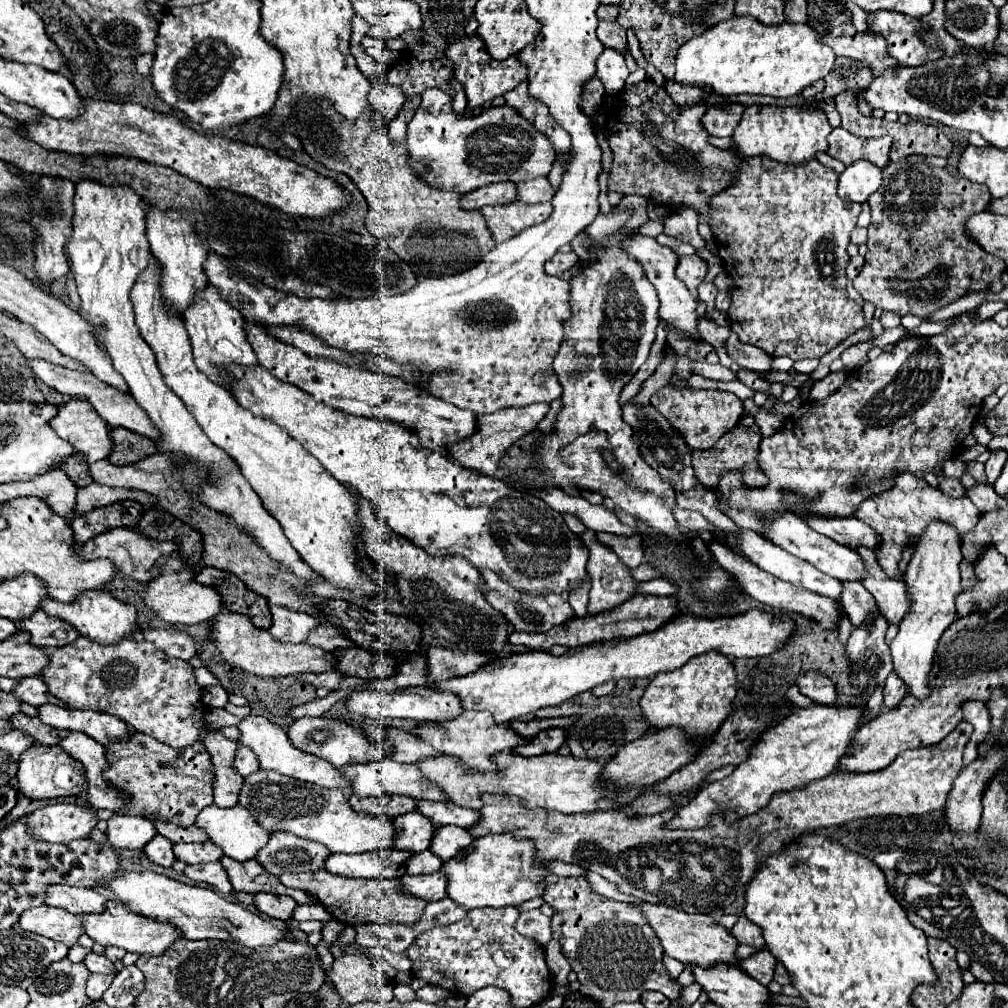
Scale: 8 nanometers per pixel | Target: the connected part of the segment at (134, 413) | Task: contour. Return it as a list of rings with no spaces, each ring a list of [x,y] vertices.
[[[28,359],[28,365],[30,369],[34,371],[34,375],[44,381],[48,387],[56,389],[58,393],[64,393],[64,395],[70,395],[70,397],[76,397],[76,399],[86,399],[94,405],[96,413],[110,425],[110,427],[126,427],[130,431],[136,431],[136,433],[142,433],[150,439],[156,439],[156,429],[154,425],[150,425],[150,419],[148,415],[136,405],[136,401],[130,397],[130,393],[120,393],[116,391],[114,387],[106,385],[104,381],[98,381],[92,373],[84,373],[84,371],[78,371],[78,369],[64,369],[62,365],[52,365],[48,361],[36,361],[36,359]]]

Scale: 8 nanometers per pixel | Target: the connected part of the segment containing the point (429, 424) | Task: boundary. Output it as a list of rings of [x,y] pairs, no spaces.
[[[246,323],[246,337],[254,353],[258,355],[258,363],[274,377],[296,385],[298,389],[310,393],[316,401],[326,403],[328,407],[346,411],[350,415],[376,417],[400,423],[402,427],[414,431],[418,435],[420,445],[424,445],[424,449],[432,453],[450,457],[450,443],[476,433],[476,415],[472,411],[458,409],[456,405],[430,395],[428,391],[404,381],[402,377],[380,375],[362,365],[338,363],[330,357],[310,357],[300,349],[272,337],[266,327],[258,323]]]

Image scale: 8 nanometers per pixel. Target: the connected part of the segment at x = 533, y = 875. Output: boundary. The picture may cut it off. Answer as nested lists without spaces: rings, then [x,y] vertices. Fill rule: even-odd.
[[[490,833],[486,837],[474,839],[472,845],[464,849],[464,853],[458,853],[456,857],[444,861],[440,873],[446,875],[448,897],[464,911],[478,907],[518,907],[520,903],[544,893],[542,881],[548,875],[544,863],[534,859],[532,841],[516,839],[510,833]]]

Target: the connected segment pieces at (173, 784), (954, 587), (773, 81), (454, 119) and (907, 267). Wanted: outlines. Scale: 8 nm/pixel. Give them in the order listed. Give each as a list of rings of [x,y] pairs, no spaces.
[[[130,731],[126,741],[106,745],[106,759],[108,767],[102,771],[104,781],[126,797],[126,805],[118,815],[142,815],[152,821],[162,819],[190,827],[196,815],[206,805],[212,805],[216,767],[200,739],[188,749],[172,749],[138,731]]]
[[[936,521],[928,525],[928,529],[920,535],[912,561],[908,563],[908,569],[904,573],[904,583],[914,605],[910,613],[902,619],[896,639],[890,643],[890,651],[894,661],[894,673],[906,683],[908,693],[920,697],[920,701],[928,697],[928,693],[932,693],[932,687],[928,685],[928,673],[932,671],[932,657],[936,653],[936,645],[948,625],[952,625],[956,619],[954,599],[956,593],[962,591],[960,555],[960,537],[956,529]]]
[[[732,17],[716,27],[708,29],[700,37],[692,37],[692,41],[684,43],[676,57],[676,75],[674,81],[680,85],[704,87],[710,85],[720,95],[770,95],[770,97],[794,97],[802,93],[804,87],[812,85],[818,79],[824,79],[834,65],[834,51],[824,45],[818,33],[810,25],[792,25],[782,23],[778,27],[766,27],[754,17]]]
[[[426,89],[422,93],[422,103],[408,125],[408,153],[410,153],[410,169],[416,177],[422,177],[424,183],[444,189],[444,191],[458,191],[468,193],[498,181],[528,181],[534,177],[548,175],[554,161],[554,147],[552,143],[532,129],[526,119],[522,119],[512,107],[490,107],[480,115],[456,115],[452,111],[452,97],[442,93],[440,89]]]
[[[890,163],[882,171],[882,185],[870,195],[868,205],[872,209],[872,223],[868,227],[868,253],[866,265],[854,279],[854,289],[862,299],[874,303],[882,311],[894,311],[898,315],[918,315],[930,319],[932,313],[944,305],[966,295],[972,281],[998,281],[1006,271],[1002,259],[986,253],[964,229],[966,217],[988,211],[992,195],[984,185],[972,183],[960,175],[952,175],[946,169],[930,167],[926,163]]]

